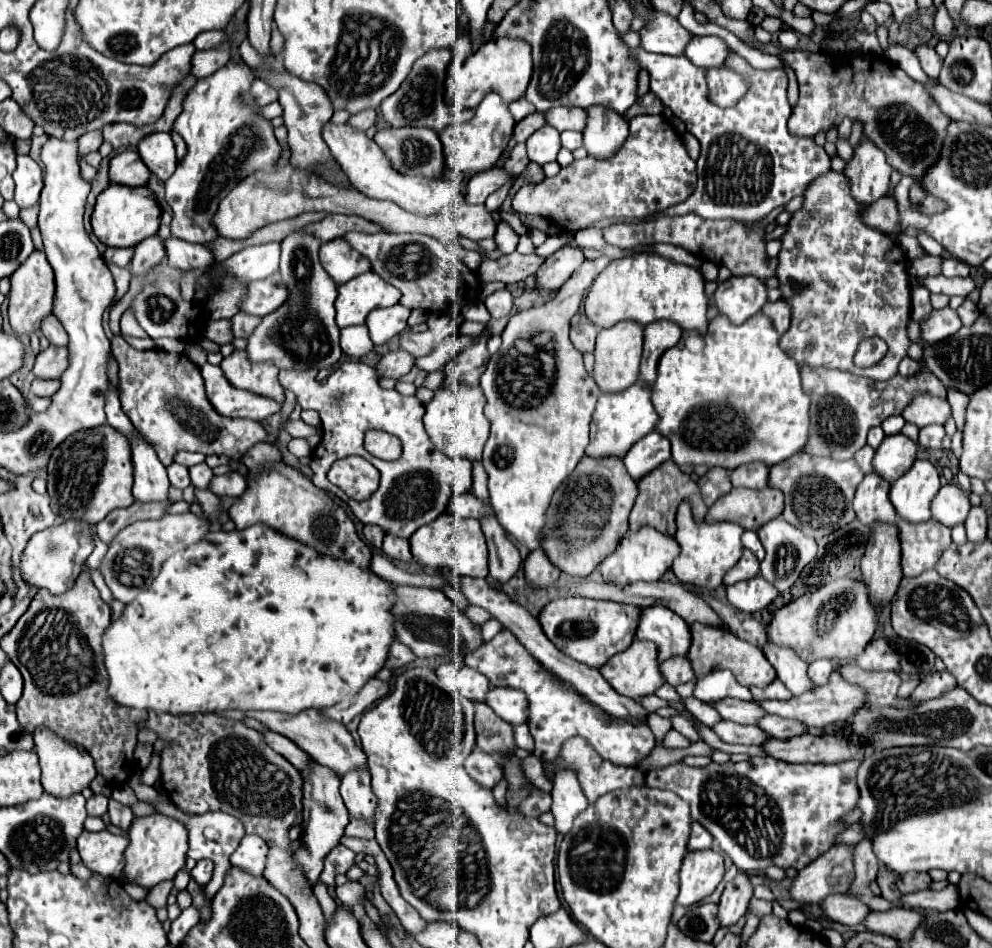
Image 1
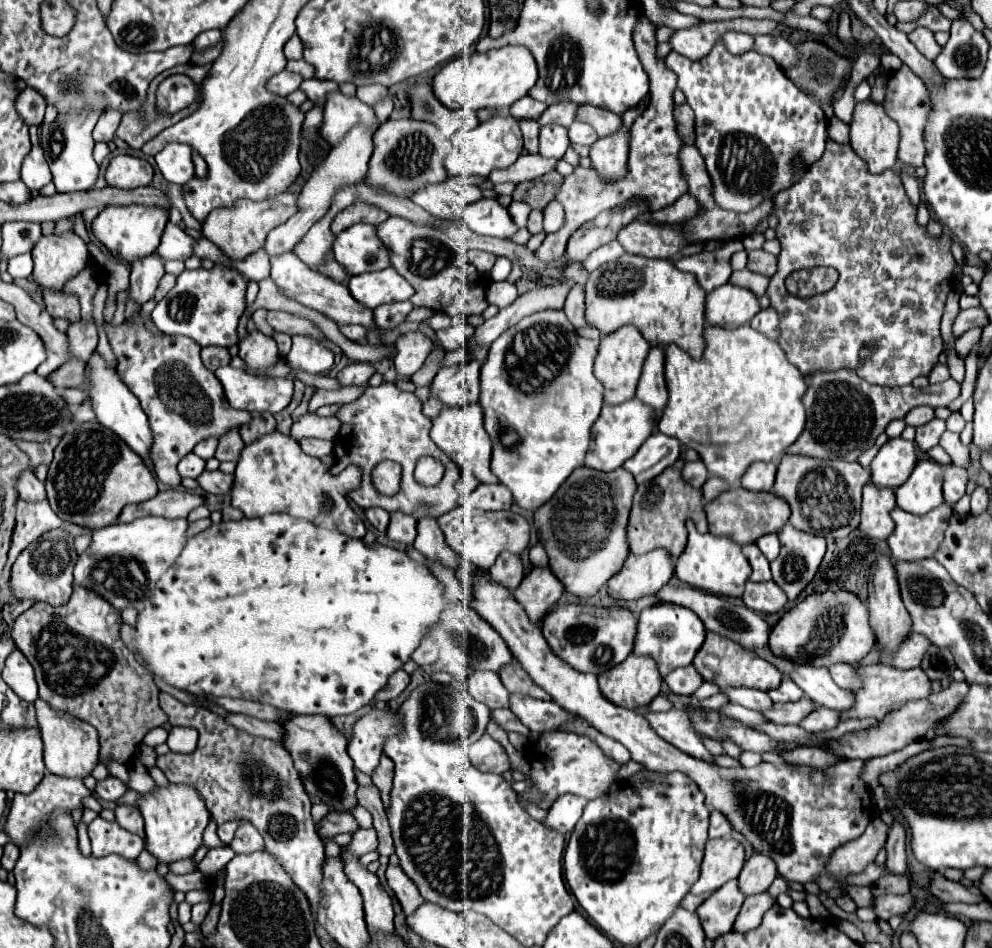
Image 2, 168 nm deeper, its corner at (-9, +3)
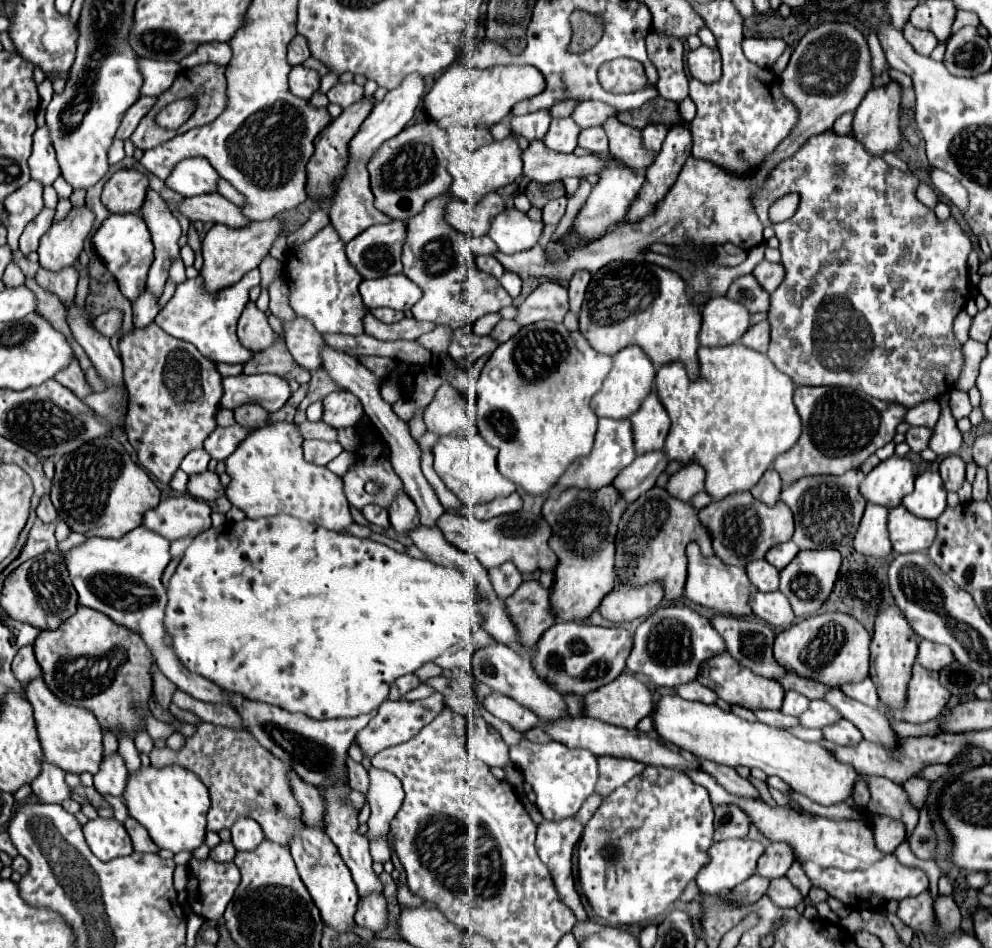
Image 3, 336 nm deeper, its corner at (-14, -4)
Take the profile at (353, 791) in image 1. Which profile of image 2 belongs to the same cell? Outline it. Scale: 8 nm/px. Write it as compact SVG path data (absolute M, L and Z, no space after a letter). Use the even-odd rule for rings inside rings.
M371 710L361 716L353 730L353 740L349 742L349 756L355 762L355 770L373 776L379 766L383 740L391 732L399 732L399 722L391 710Z

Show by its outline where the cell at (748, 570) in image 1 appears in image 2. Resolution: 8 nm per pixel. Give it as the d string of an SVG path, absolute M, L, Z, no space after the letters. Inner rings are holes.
M747 544L743 546L743 554L747 556L753 572L749 576L751 582L763 582L763 580L771 580L771 570L769 570L769 560L761 554L761 550L755 544Z

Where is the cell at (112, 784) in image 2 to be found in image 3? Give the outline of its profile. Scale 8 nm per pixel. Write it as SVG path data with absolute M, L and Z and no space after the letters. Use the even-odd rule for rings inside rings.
M116 751L116 753L112 753L112 755L108 755L108 757L102 759L100 771L94 775L94 787L102 795L108 793L108 795L120 797L124 793L126 779L128 779L128 771L126 771L124 759Z

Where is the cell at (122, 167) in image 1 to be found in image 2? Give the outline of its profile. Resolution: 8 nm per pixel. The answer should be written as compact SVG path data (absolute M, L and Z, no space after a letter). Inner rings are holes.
M121 154L111 158L105 178L109 186L117 186L117 188L149 186L153 180L153 166L143 158Z

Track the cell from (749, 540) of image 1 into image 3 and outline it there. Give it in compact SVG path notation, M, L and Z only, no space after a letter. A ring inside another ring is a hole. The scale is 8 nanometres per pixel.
M786 541L786 543L780 543L780 545L772 547L772 549L766 553L766 561L780 571L784 565L788 565L788 563L798 555L798 551L800 551L800 549L796 547L794 541Z

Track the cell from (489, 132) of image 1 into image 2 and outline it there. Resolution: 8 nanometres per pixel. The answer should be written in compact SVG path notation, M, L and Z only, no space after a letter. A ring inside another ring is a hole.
M495 112L487 122L481 122L473 130L459 130L453 138L453 150L445 158L445 168L449 176L489 176L495 168L507 168L511 166L521 150L523 150L523 138L519 130L519 122L511 114Z

